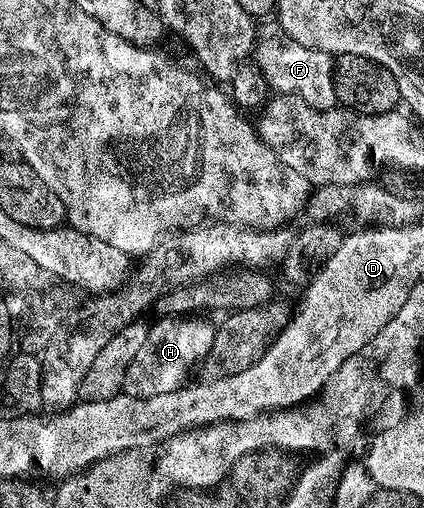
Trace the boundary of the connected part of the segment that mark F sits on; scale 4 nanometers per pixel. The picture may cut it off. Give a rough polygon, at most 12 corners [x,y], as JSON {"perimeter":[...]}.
{"perimeter":[[279,32],[254,41],[273,94],[315,109],[338,102],[329,54]]}

